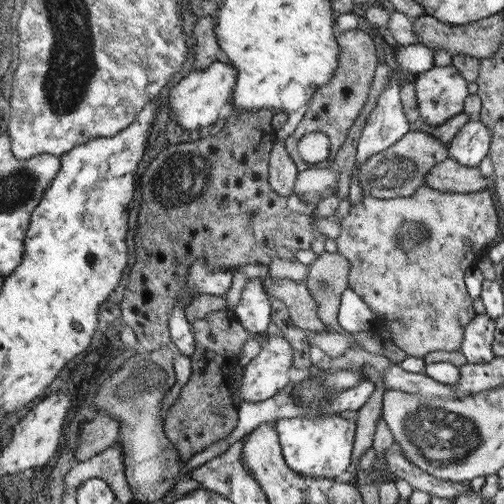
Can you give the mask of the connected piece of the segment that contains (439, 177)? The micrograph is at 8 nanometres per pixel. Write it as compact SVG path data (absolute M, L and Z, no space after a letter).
M453 156L431 170L427 188L445 194L475 194L497 188L493 176L485 176L479 166L463 166Z

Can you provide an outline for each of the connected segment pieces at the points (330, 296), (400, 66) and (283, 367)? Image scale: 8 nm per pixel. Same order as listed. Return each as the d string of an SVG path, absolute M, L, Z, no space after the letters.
M323 252L309 266L309 274L303 280L309 292L319 300L319 318L329 326L331 332L345 334L337 322L337 312L341 304L341 294L349 288L349 260L341 254Z
M421 44L399 46L393 52L393 58L395 58L395 70L409 72L409 74L415 74L415 76L419 76L421 72L427 72L435 66L433 64L435 52L431 52L429 48L425 48Z
M281 332L265 336L257 346L259 352L247 356L245 378L239 386L243 402L265 402L289 384L289 368L293 366L293 350Z

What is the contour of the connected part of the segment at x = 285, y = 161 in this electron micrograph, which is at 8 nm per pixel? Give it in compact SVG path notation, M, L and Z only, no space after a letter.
M275 140L269 150L269 184L273 192L281 198L287 198L293 192L297 172L299 170L289 158L283 140Z

